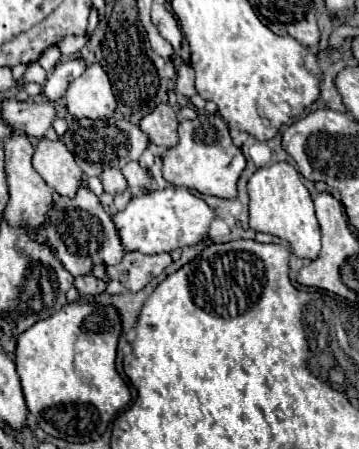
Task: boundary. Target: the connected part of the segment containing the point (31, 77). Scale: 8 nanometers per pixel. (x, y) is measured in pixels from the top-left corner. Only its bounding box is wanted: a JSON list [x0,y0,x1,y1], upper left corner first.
[19,63,47,85]

